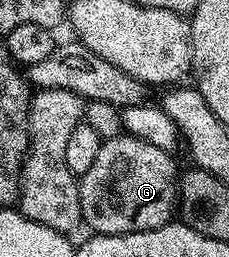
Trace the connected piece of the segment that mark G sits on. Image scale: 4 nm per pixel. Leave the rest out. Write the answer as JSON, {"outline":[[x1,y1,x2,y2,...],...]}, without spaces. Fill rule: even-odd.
{"outline":[[122,135,102,140,95,163,91,163,91,168,79,178,82,222,86,226,89,224,97,235,142,233,170,224,175,217,179,168,169,157,172,157,170,150,151,147,151,143,138,137]]}

